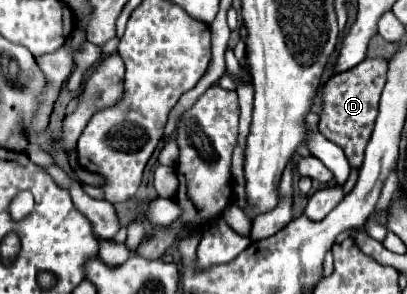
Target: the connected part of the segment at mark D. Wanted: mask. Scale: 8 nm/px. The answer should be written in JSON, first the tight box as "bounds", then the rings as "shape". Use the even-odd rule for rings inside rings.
{"bounds":[320,59,386,169],"shape":[[[366,59],[362,65],[334,75],[322,89],[322,113],[320,113],[320,131],[326,139],[336,143],[352,169],[360,169],[364,161],[364,149],[370,141],[374,121],[378,115],[380,93],[386,83],[386,59]]]}

